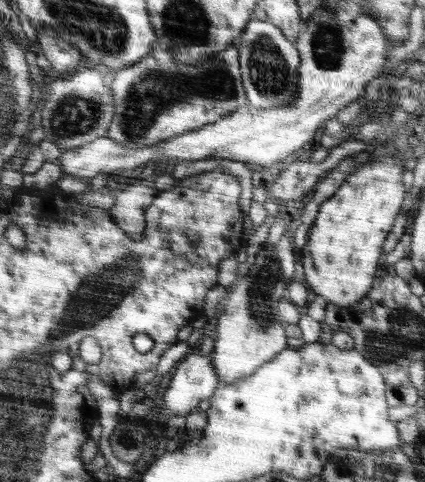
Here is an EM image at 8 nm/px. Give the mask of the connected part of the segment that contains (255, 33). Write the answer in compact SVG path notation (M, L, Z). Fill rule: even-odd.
M251 18L237 42L240 74L248 104L253 108L288 106L298 96L300 53L280 28L270 21Z

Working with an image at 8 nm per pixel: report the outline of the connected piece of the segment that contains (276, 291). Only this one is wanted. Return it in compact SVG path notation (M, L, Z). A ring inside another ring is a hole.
M284 230L282 239L274 245L267 244L257 254L248 274L229 289L226 310L217 320L214 352L211 354L219 386L228 386L252 376L257 368L288 347L278 304L286 297L288 284L293 280L296 262L293 249L292 239Z

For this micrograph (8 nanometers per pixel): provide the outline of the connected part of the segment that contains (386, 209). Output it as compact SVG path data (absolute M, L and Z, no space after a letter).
M392 148L378 149L375 158L360 164L338 188L335 196L326 200L310 226L308 242L302 249L305 281L312 296L320 295L327 303L348 306L360 301L377 282L375 272L390 229L394 227L407 196L403 180L406 173L404 155Z

